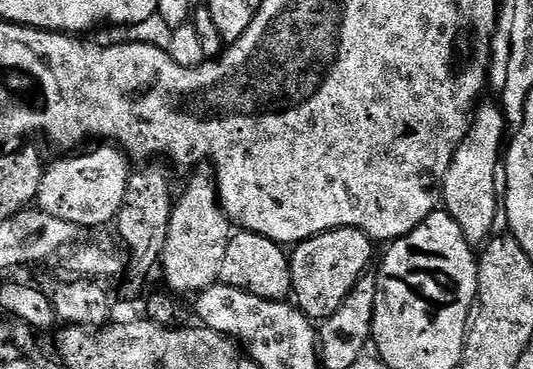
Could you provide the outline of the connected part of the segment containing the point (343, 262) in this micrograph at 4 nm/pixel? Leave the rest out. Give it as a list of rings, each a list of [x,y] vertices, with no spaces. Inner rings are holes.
[[[336,228],[296,245],[289,256],[293,279],[292,299],[303,315],[314,322],[323,322],[349,299],[355,282],[370,271],[374,241],[358,228]]]

